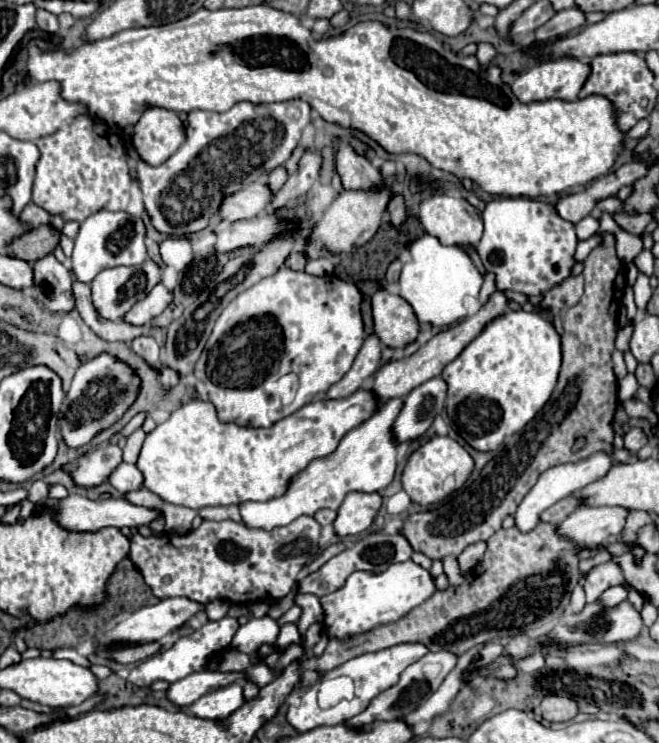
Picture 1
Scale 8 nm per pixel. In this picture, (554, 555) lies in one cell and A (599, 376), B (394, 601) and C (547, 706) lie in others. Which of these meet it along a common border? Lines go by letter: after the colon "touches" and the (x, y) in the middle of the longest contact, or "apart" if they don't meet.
A: touches (459, 584)
B: touches (383, 624)
C: apart

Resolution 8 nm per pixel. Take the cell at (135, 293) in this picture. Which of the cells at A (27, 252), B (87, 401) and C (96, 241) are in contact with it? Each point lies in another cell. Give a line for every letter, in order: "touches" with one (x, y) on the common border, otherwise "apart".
A: apart
B: apart
C: touches (118, 266)

